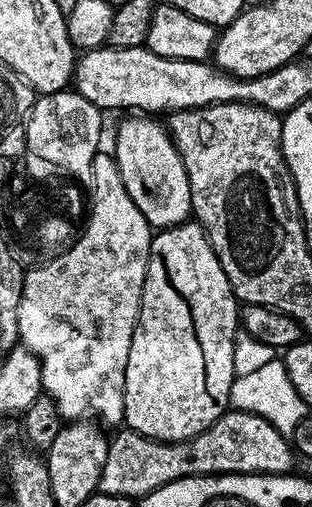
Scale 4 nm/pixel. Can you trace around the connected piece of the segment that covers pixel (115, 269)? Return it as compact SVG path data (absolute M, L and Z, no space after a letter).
M110 152L95 154L93 199L90 202L91 215L73 248L57 259L24 272L17 327L20 342L39 358L46 396L50 397L64 422L98 419L104 426L118 426L125 411L125 367L129 363L133 331L139 321L139 304L147 274L147 260L151 254L153 226L147 222L145 215L141 215L137 203L129 199L121 171Z

